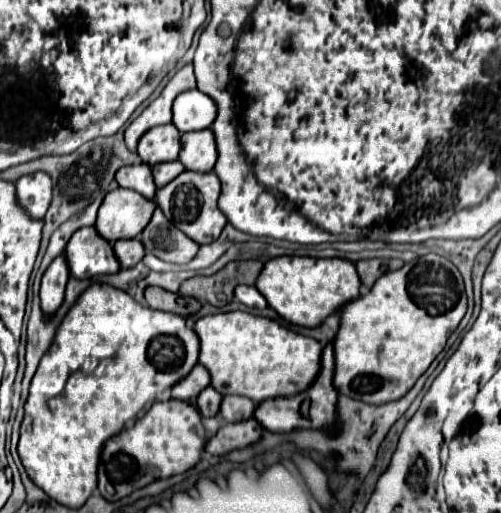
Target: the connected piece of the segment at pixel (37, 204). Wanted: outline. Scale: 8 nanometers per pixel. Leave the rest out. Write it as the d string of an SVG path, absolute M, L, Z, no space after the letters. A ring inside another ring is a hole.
M34 172L16 180L16 200L30 214L30 218L42 220L52 198L52 182L44 172Z

